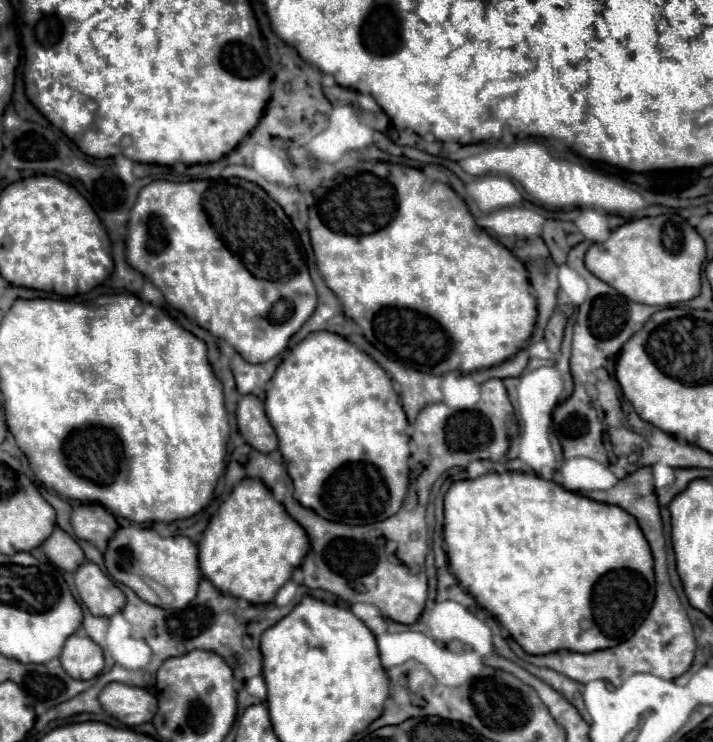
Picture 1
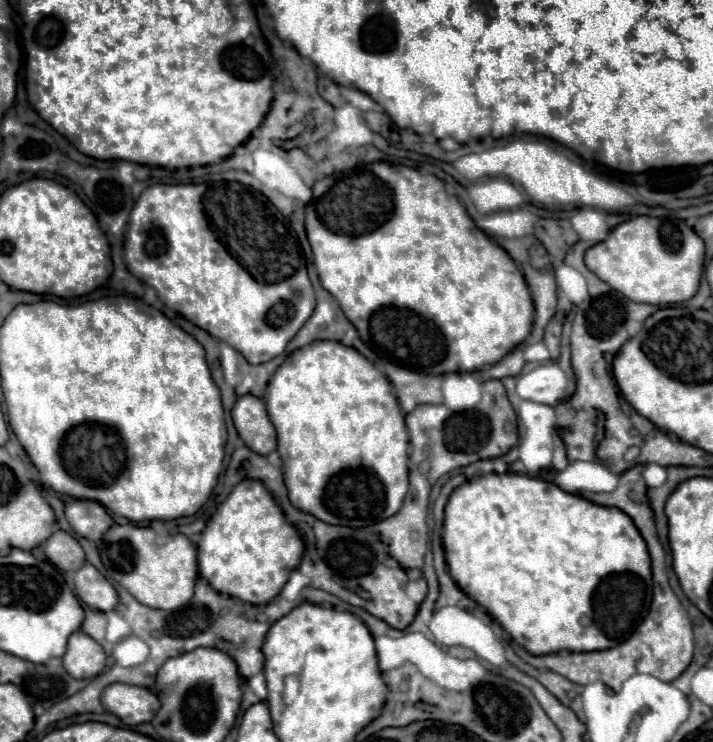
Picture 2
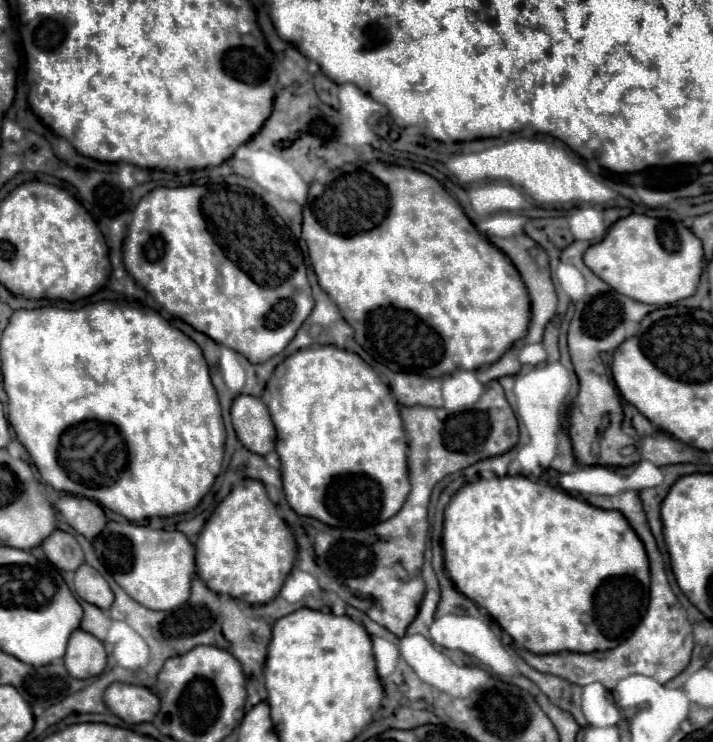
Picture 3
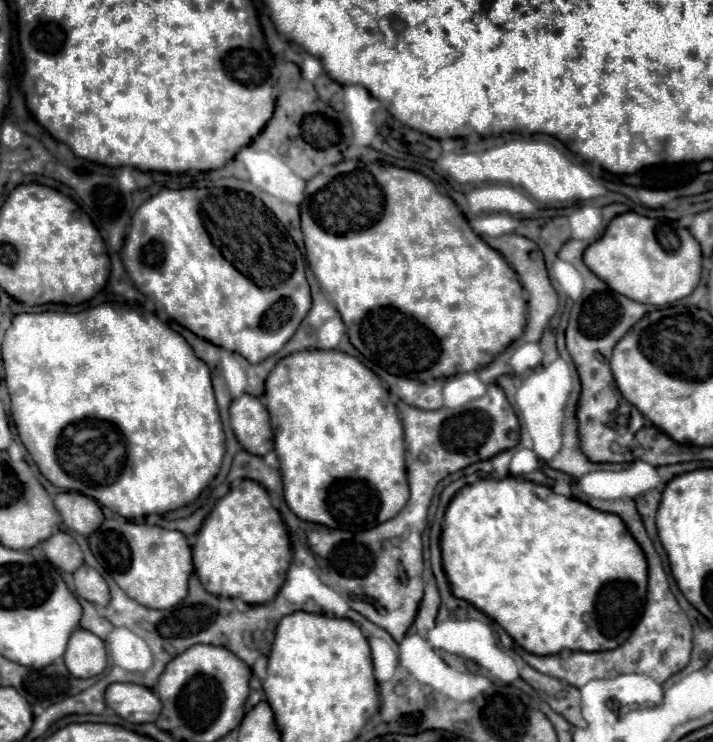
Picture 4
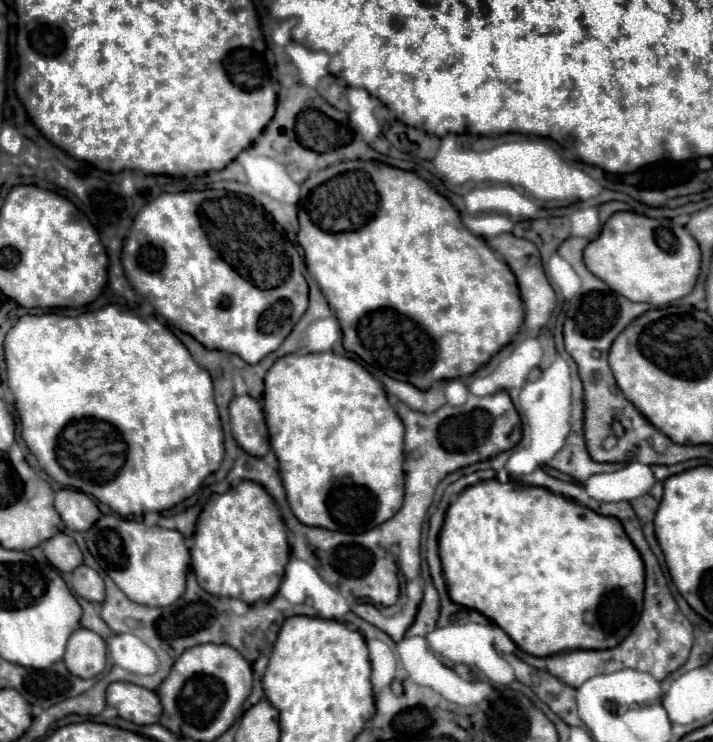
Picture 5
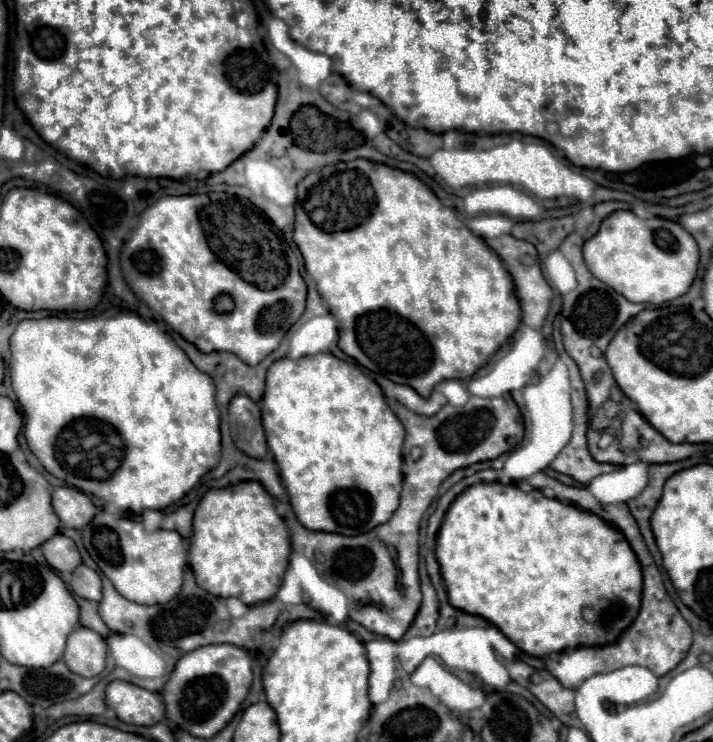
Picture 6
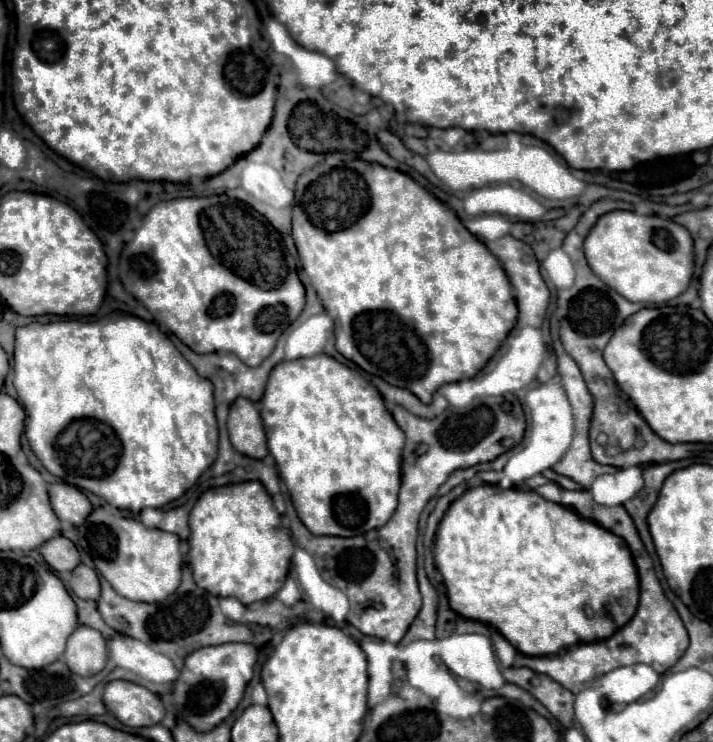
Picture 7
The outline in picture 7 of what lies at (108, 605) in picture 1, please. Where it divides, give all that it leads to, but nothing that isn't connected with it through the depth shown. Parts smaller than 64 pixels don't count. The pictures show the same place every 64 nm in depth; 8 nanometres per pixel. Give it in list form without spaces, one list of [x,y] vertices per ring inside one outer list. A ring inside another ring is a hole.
[[[80,564],[78,568],[72,570],[72,580],[70,588],[78,598],[84,600],[98,600],[100,598],[100,580],[96,570]]]

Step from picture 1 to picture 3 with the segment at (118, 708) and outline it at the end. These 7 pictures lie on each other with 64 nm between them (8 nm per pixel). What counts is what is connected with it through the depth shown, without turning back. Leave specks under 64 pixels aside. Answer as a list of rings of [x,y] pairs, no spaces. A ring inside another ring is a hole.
[[[122,682],[110,684],[106,688],[104,704],[130,726],[152,722],[160,708],[160,700],[148,688]]]

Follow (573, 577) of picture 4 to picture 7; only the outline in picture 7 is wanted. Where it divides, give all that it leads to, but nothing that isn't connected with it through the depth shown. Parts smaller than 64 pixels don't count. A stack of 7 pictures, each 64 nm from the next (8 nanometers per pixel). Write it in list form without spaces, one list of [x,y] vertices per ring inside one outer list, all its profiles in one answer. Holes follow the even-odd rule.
[[[492,484],[468,488],[458,500],[454,500],[450,504],[446,516],[442,518],[442,524],[438,526],[436,546],[434,546],[434,560],[436,560],[436,568],[444,576],[448,600],[450,600],[450,606],[454,608],[454,612],[462,614],[464,618],[480,620],[480,622],[486,622],[486,624],[494,626],[514,648],[518,648],[526,656],[548,656],[548,654],[556,654],[562,648],[568,648],[568,646],[578,644],[578,642],[600,642],[600,640],[606,640],[618,628],[622,628],[636,614],[636,608],[638,608],[640,582],[638,582],[636,564],[632,560],[628,544],[620,536],[614,536],[610,530],[602,528],[598,522],[586,520],[586,518],[578,516],[574,510],[570,510],[570,508],[566,508],[562,504],[544,500],[534,490],[530,490],[530,492],[514,490],[514,488],[504,490],[504,488],[492,486]]]

